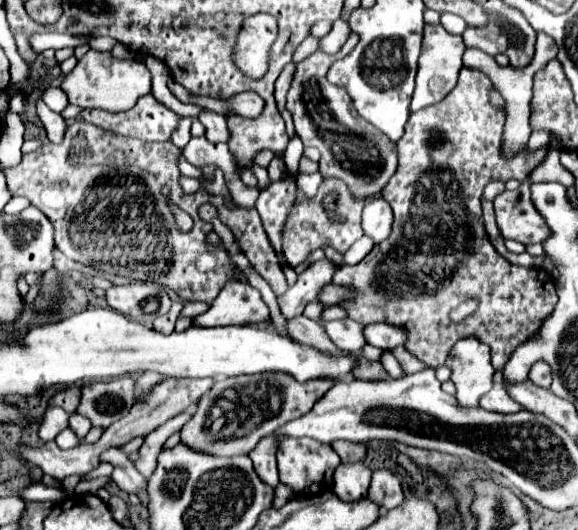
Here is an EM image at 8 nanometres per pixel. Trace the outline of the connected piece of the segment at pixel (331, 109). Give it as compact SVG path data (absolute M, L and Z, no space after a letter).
M352 32L338 53L327 55L315 51L301 63L297 63L297 71L287 93L287 111L293 115L295 133L303 141L305 147L317 147L321 151L319 171L323 177L337 177L347 183L353 195L381 195L385 183L397 171L397 149L395 143L389 141L379 129L369 125L353 107L353 101L347 89L333 85L327 81L327 71L333 61L348 55L359 42L359 35Z

